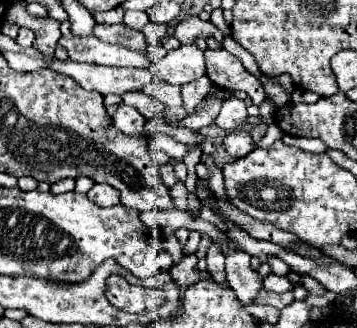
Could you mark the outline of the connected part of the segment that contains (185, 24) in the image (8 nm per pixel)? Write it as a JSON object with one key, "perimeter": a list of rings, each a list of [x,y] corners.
{"perimeter":[[[198,16],[186,18],[176,26],[176,38],[182,44],[194,44],[200,36],[220,36],[220,30],[210,20],[200,20]]]}

